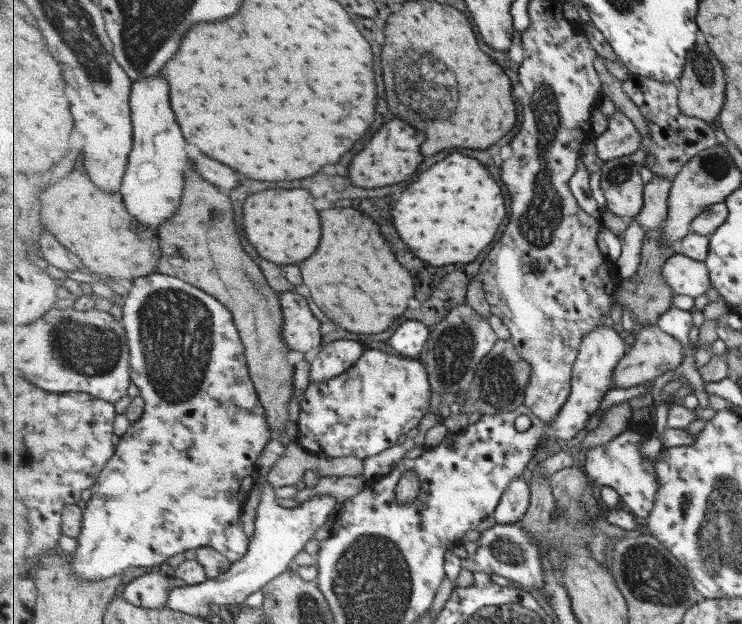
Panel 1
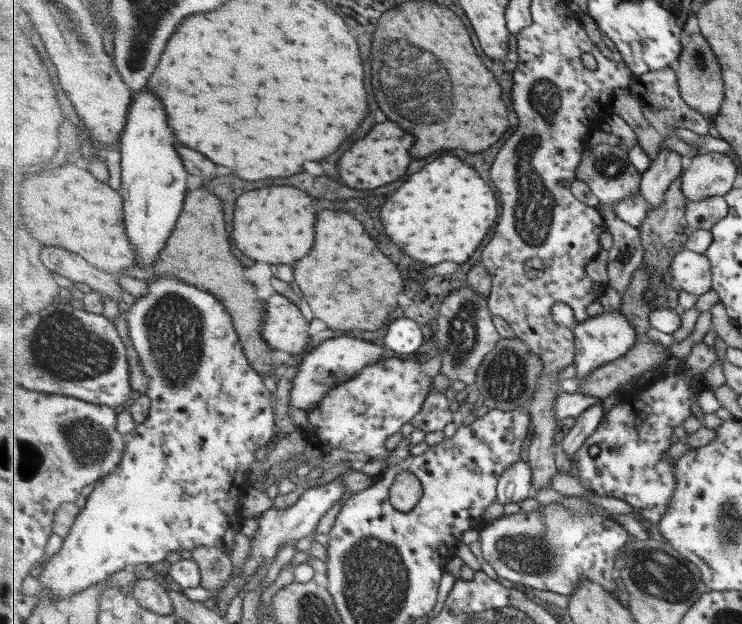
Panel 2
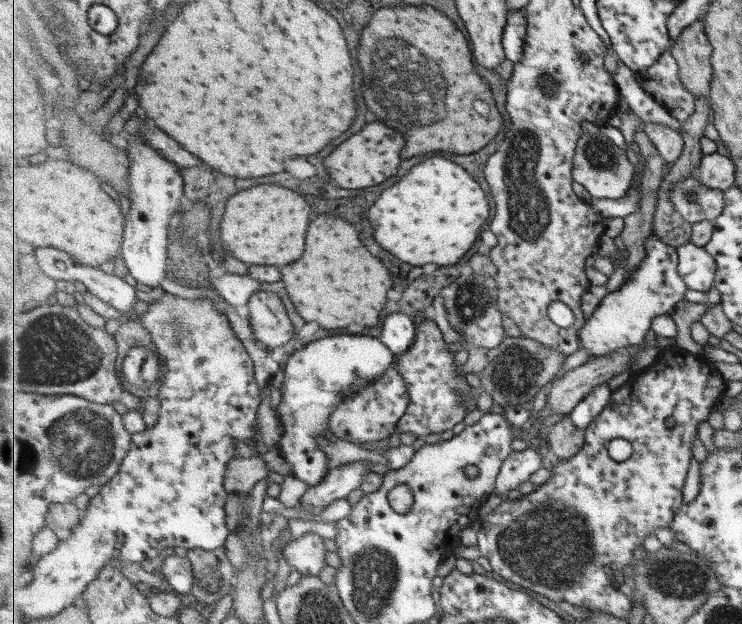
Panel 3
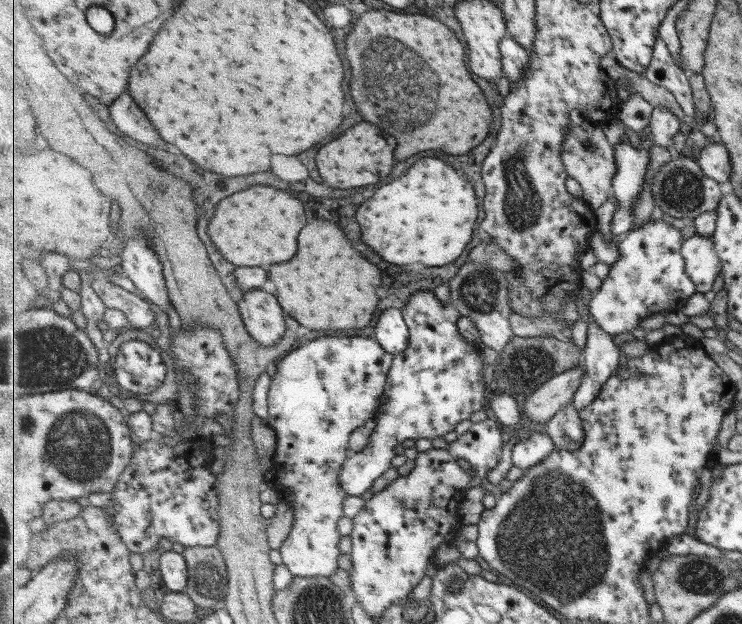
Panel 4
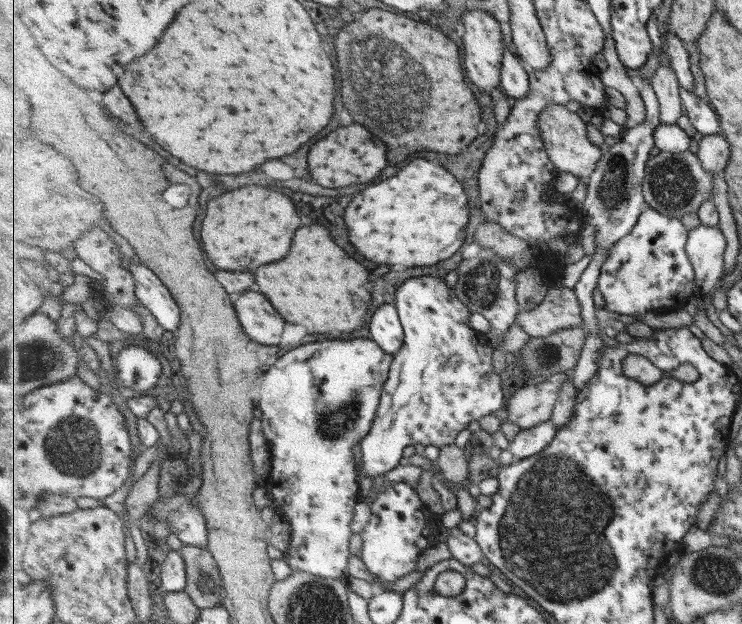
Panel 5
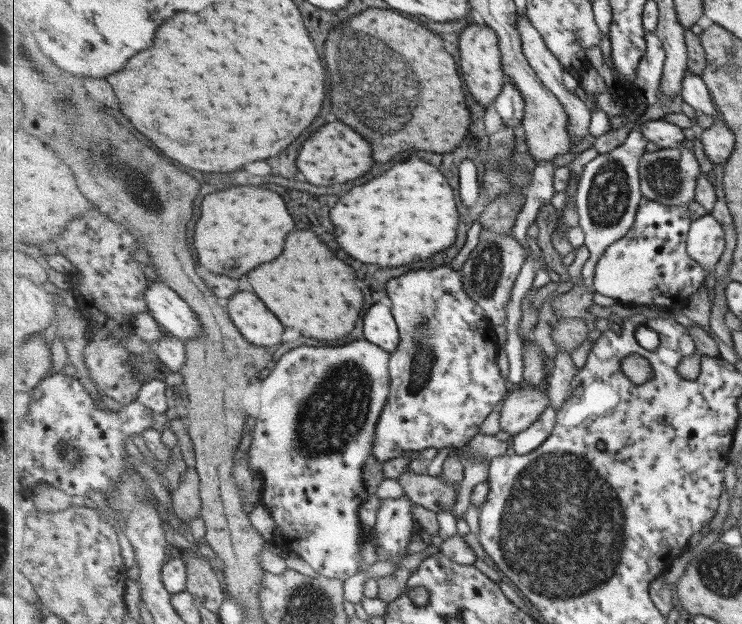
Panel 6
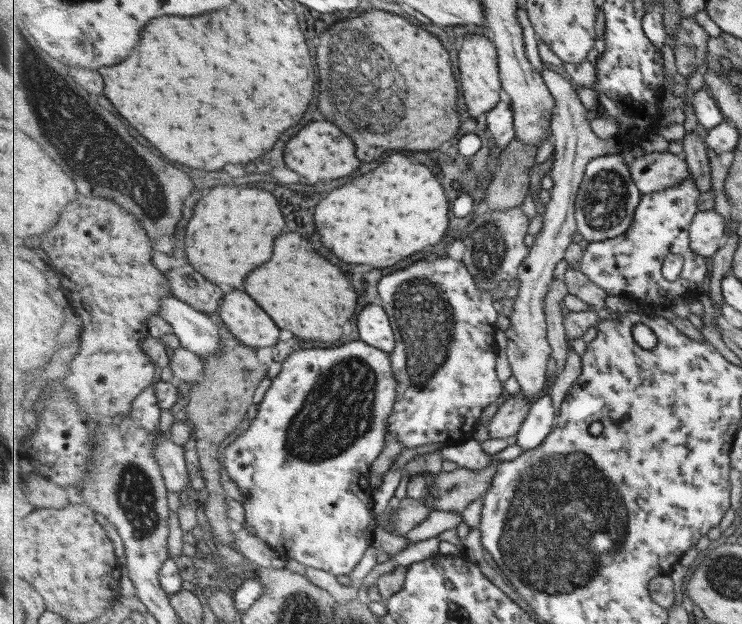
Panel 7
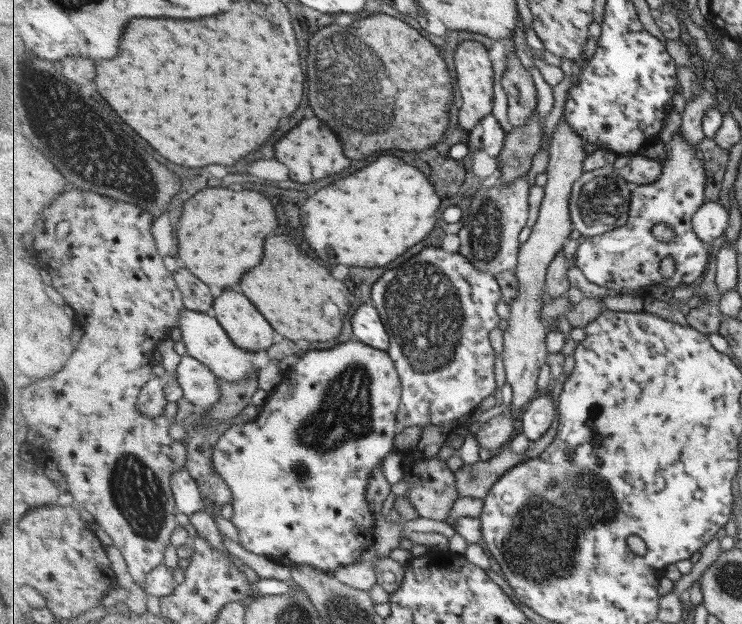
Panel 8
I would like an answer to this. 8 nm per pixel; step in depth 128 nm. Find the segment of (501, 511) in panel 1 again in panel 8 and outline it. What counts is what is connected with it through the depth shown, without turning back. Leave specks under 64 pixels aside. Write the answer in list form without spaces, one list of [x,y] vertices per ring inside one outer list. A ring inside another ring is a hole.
[[[551,396],[533,399],[520,415],[519,431],[536,442],[553,426],[557,410]]]

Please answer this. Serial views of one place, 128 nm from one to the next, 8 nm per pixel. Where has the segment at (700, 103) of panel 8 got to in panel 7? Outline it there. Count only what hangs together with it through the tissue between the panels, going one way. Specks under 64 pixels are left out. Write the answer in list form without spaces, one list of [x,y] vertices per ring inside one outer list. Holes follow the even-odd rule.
[[[693,130],[692,133],[686,133],[682,141],[692,179],[701,193],[710,192],[713,182],[711,182],[711,166],[709,166],[709,156],[707,156],[709,146],[705,137],[699,136],[699,132]]]

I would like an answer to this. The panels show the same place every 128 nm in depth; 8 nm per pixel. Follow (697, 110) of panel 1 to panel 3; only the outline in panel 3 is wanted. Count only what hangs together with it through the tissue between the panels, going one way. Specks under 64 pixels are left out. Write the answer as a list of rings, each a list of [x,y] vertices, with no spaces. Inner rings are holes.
[[[703,18],[683,30],[673,44],[672,54],[678,60],[683,85],[687,86],[687,91],[696,98],[709,96],[713,80],[713,46],[707,36]]]

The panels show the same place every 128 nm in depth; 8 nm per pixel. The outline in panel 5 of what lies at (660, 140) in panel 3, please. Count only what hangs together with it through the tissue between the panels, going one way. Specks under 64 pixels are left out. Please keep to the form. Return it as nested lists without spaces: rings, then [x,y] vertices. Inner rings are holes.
[[[664,54],[657,72],[652,78],[652,84],[660,102],[661,122],[663,124],[677,124],[677,120],[683,116],[684,106],[681,84],[672,67],[671,55]]]

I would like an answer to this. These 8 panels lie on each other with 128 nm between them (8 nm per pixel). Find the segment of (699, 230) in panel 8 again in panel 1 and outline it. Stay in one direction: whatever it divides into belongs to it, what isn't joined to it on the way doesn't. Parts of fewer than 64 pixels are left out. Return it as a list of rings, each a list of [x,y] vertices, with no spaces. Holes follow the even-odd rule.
[[[678,250],[677,254],[666,260],[662,273],[677,295],[687,295],[694,299],[705,295],[712,286],[710,268],[705,261],[693,260]]]

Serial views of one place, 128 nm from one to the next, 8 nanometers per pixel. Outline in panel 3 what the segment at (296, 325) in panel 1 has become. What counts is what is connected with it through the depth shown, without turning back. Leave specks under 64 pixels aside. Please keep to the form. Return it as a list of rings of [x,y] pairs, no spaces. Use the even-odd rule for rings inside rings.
[[[255,293],[249,300],[248,309],[255,338],[269,349],[289,344],[297,334],[279,294]]]

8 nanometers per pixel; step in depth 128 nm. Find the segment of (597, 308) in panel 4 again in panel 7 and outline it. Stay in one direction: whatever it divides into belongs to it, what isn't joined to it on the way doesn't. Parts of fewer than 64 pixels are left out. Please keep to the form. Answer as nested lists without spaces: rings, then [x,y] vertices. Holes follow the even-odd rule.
[[[692,174],[671,189],[642,195],[634,221],[627,232],[607,241],[589,243],[577,270],[583,271],[608,295],[629,295],[653,306],[671,306],[675,297],[693,297],[701,291],[709,272],[706,258],[691,248],[690,239],[690,226],[699,211],[701,195]],[[669,254],[680,254],[684,258],[676,282],[665,280],[663,276],[663,260]]]

